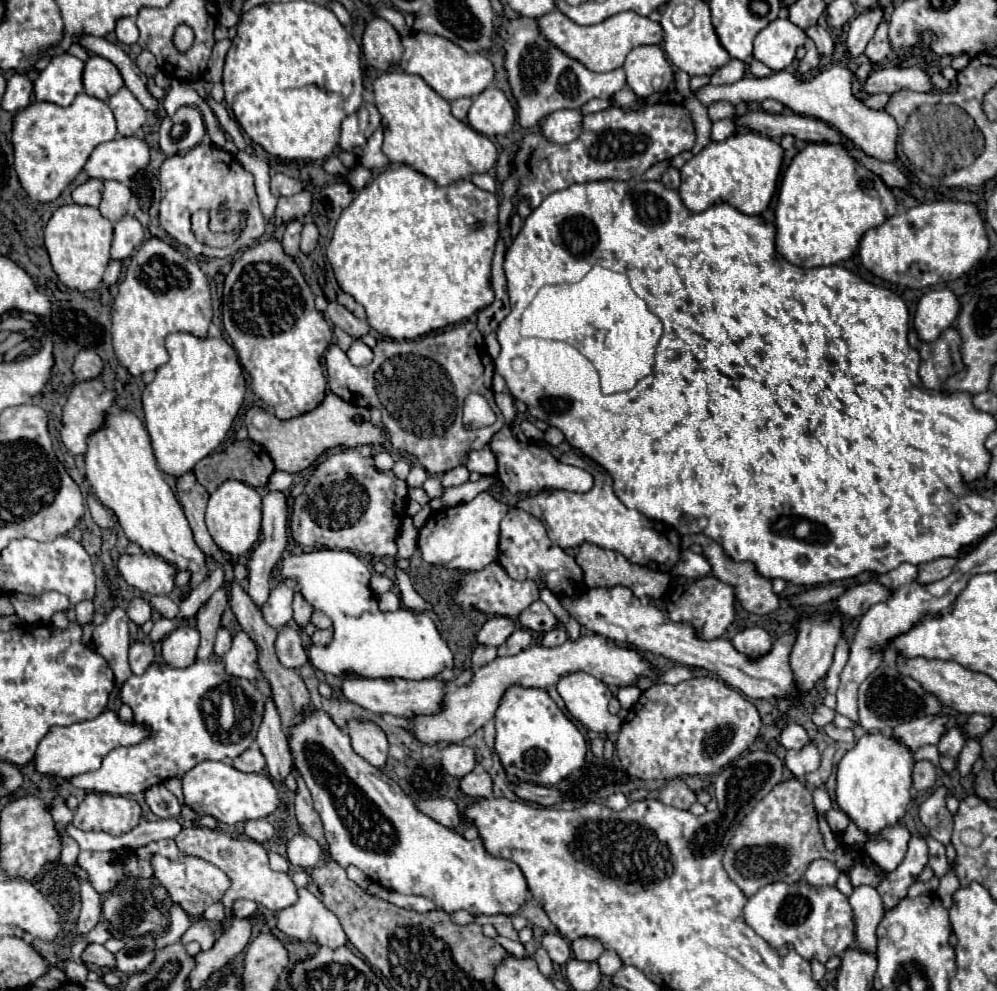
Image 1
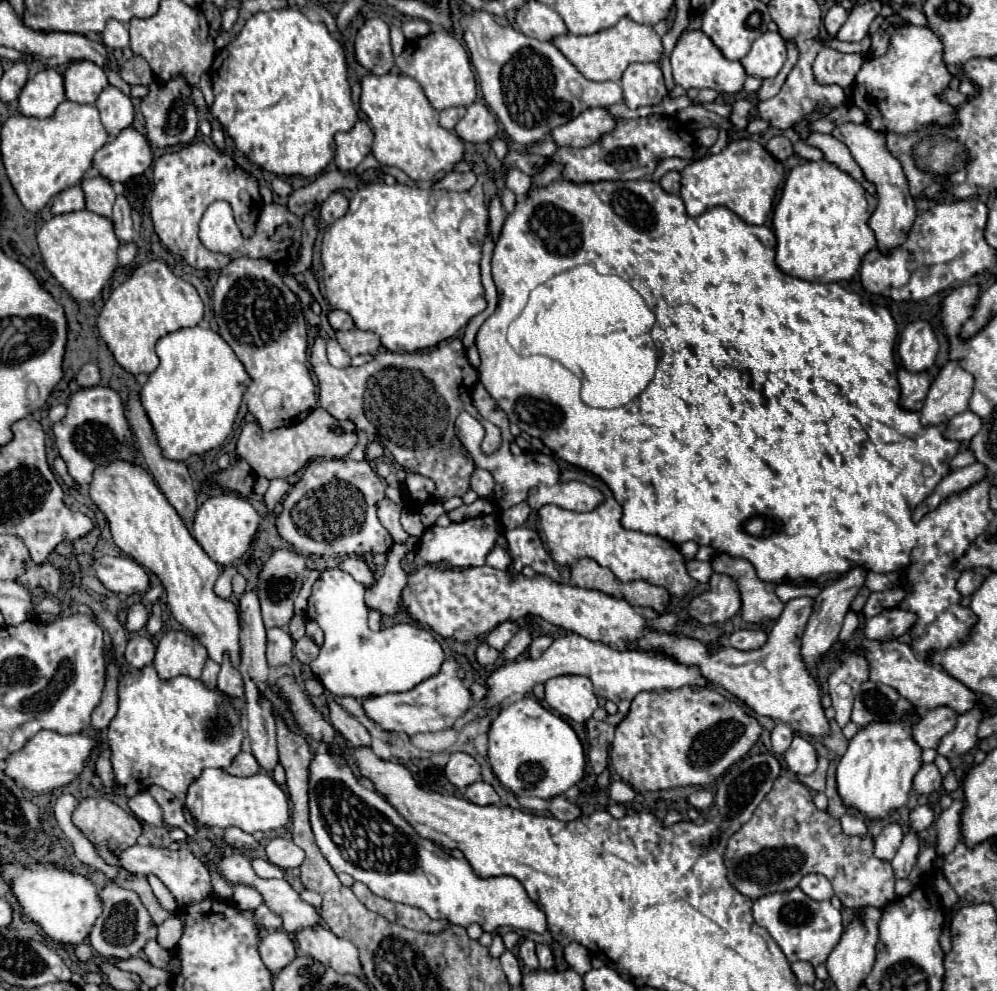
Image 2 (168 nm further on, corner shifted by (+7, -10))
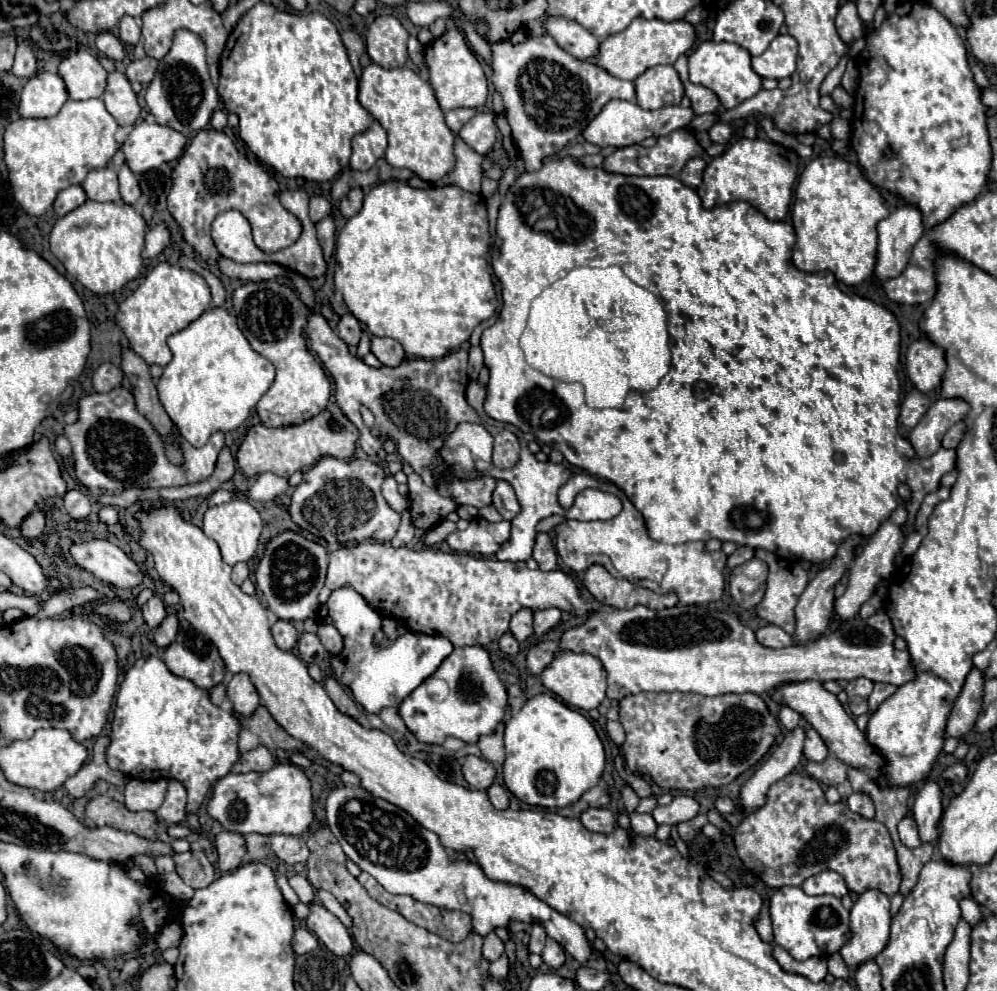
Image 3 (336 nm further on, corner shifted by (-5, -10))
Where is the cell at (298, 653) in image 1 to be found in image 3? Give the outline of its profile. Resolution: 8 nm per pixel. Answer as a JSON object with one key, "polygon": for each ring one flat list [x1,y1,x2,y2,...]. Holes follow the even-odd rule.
{"polygon":[[279,619,279,621,273,625,271,633,273,633,275,645,277,645,279,649,291,651,291,649,295,647,295,643,297,643,297,631,295,631,295,627,293,627,289,621,281,621,281,619]]}

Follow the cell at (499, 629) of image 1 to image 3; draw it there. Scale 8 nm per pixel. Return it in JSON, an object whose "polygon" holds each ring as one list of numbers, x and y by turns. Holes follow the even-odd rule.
{"polygon":[[521,609,519,613,515,613,509,623,509,631,519,643,523,643,533,633,533,613,529,609]]}

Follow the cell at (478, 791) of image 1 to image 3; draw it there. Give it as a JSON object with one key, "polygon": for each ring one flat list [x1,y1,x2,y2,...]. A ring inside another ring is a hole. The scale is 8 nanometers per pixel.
{"polygon":[[493,783,493,785,487,789,487,795,489,795,489,801,491,801,491,805,493,805,495,809,507,809,507,807,509,807,509,797,507,797,505,787]]}

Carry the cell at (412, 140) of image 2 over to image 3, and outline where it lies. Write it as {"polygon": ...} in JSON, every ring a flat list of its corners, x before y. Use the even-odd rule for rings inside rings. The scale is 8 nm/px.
{"polygon":[[371,63,369,67,363,69,363,75,361,75,359,101,387,131,389,147,385,153,385,159,389,165,411,169,415,175,419,175,427,183,439,183,449,171,455,169,455,155,453,155,455,135,445,125,445,113,435,99,433,87,419,73,415,73,413,69,383,69,383,67]]}

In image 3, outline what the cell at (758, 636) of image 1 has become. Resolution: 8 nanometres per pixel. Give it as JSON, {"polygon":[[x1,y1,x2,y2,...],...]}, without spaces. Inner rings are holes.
{"polygon":[[765,625,761,629,755,631,755,637,759,639,761,645,769,647,769,649,781,649,781,647,789,647,793,643,791,635,785,633,781,627,777,625]]}

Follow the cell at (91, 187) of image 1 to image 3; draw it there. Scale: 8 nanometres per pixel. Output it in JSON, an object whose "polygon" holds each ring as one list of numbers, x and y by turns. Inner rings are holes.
{"polygon":[[71,185,71,187,63,189,63,191,57,195,53,209,55,209,55,213,57,213,59,217,63,217,63,215,67,215,69,211,73,211,75,207,81,207,85,201,87,201,87,195,85,195,83,187,81,187,81,185]]}

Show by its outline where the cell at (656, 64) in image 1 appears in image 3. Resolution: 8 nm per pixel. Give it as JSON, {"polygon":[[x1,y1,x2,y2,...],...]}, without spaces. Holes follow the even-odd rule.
{"polygon":[[673,65,649,67,635,79,637,103,643,109,659,109,665,105,679,105,683,97,683,85]]}

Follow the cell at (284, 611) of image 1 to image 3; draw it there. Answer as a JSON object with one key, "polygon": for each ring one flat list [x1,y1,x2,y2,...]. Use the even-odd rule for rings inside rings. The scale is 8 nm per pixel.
{"polygon":[[285,531,271,539,265,547,265,555,255,571,257,587,265,595,267,607,283,621,305,621,317,615,319,591,325,583,327,551,323,545,307,541,305,537]]}

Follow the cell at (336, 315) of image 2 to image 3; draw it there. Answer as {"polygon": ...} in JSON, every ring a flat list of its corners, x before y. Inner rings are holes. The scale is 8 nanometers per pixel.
{"polygon":[[351,313,343,315,341,321,339,321,339,325,337,325,337,335,339,335,347,345,355,347,355,345,359,343,359,339,361,339,361,325,359,325,359,321,357,321]]}

